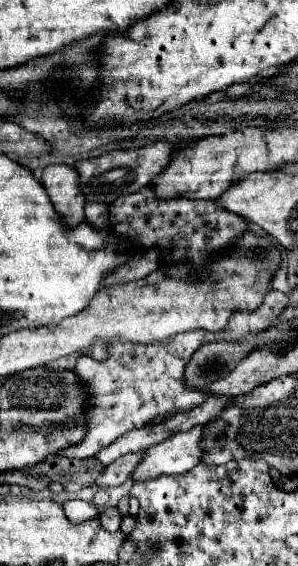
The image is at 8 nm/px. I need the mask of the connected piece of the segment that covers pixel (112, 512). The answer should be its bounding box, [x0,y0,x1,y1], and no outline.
[99,507,121,533]

